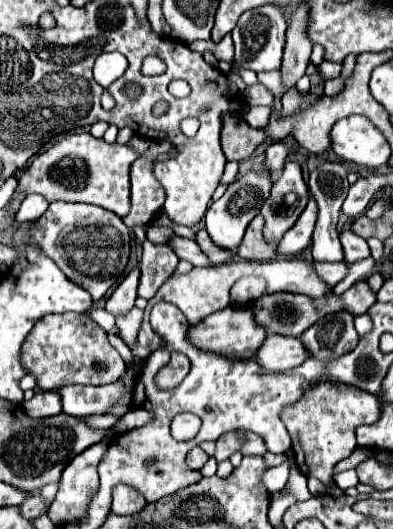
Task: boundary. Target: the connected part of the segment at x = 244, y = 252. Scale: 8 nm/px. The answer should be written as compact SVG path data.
M259 214L259 216L253 218L251 226L247 228L247 234L243 236L243 242L239 244L237 256L239 258L245 258L245 260L265 262L269 258L275 260L277 248L279 248L279 242L267 242L263 238L263 218Z

